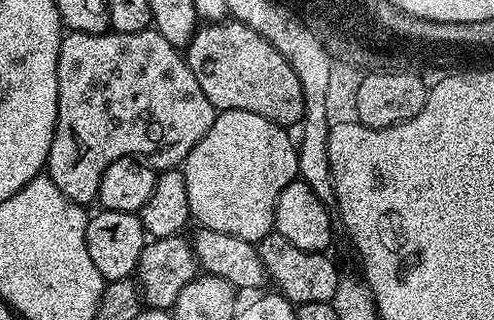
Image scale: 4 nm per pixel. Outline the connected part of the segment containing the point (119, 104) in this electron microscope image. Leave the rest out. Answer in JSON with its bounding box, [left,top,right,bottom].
[46,30,218,206]

